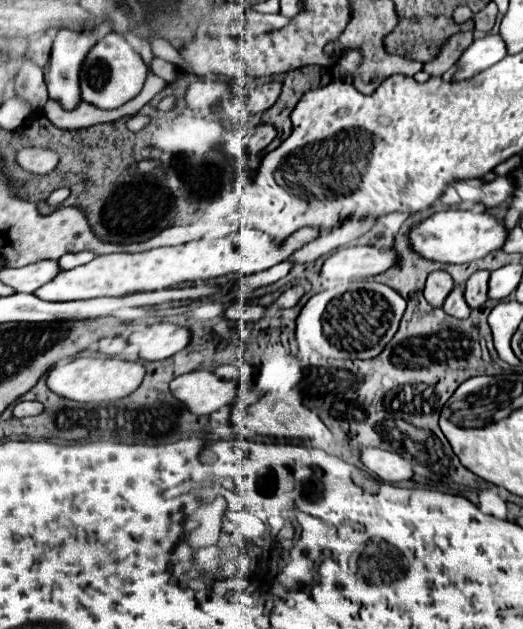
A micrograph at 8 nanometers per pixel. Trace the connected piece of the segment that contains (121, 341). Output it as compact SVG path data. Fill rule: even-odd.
M115 336L115 338L103 338L97 342L97 352L103 356L117 356L123 352L127 340L123 336Z

